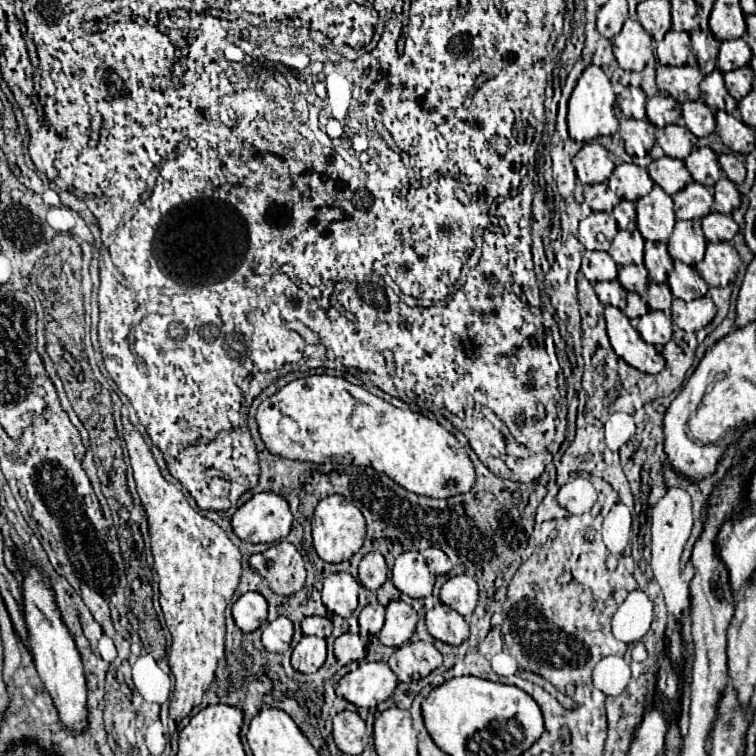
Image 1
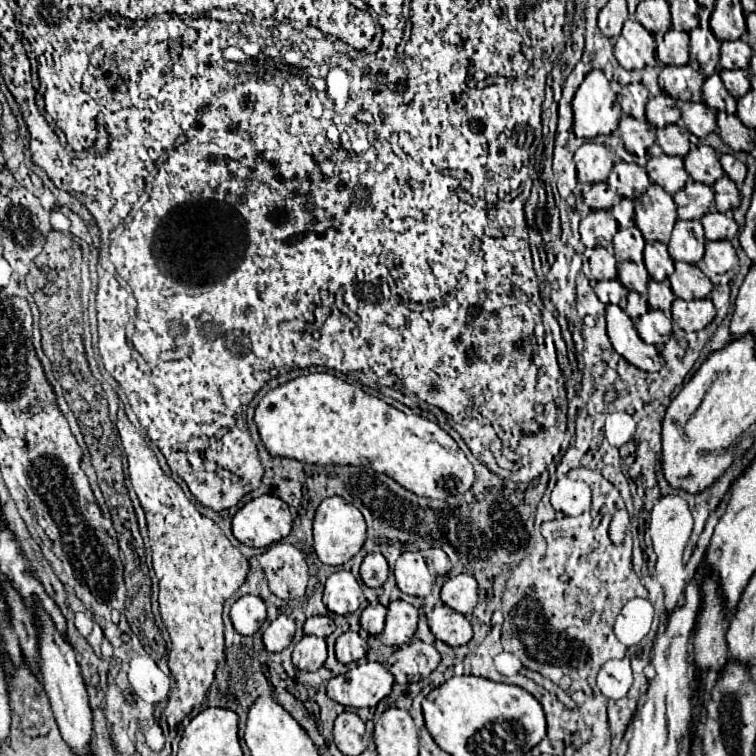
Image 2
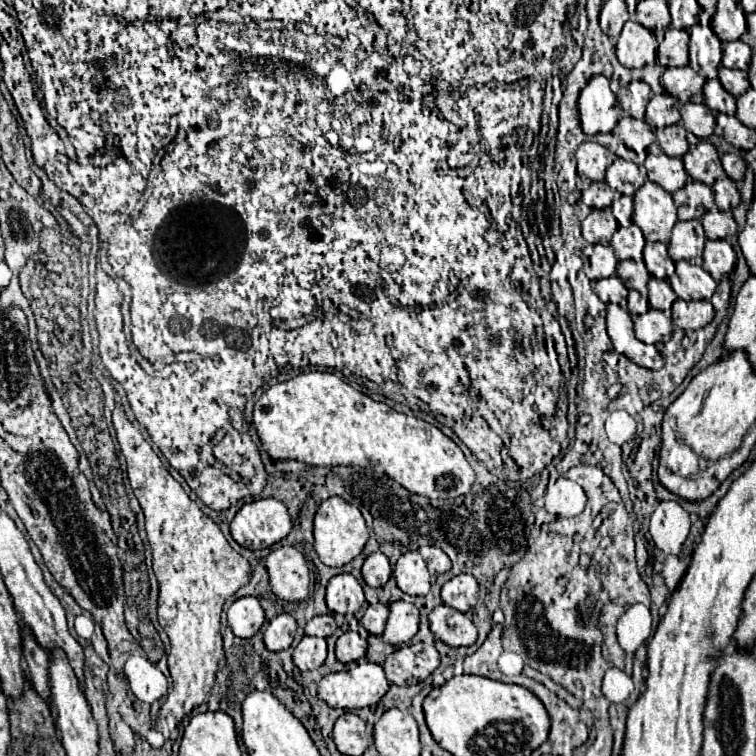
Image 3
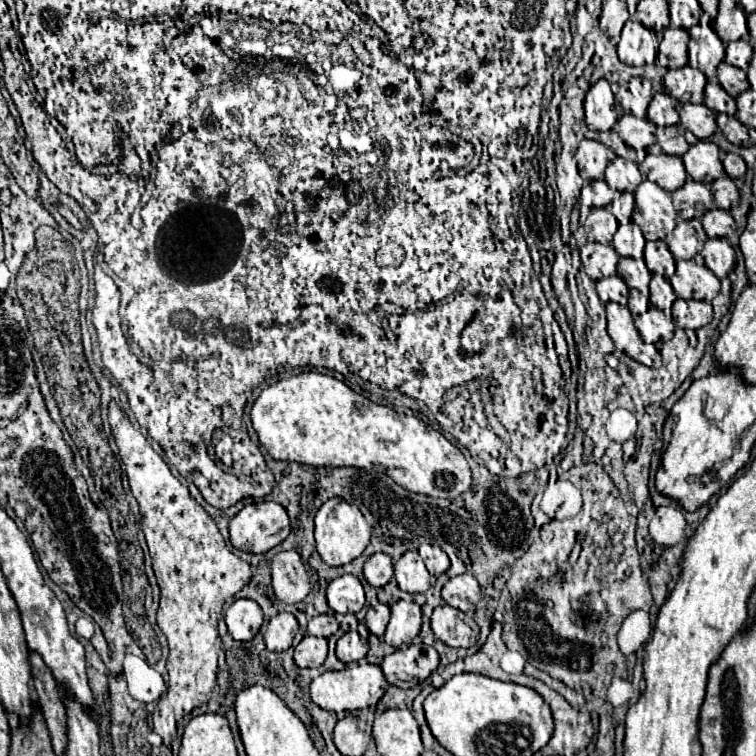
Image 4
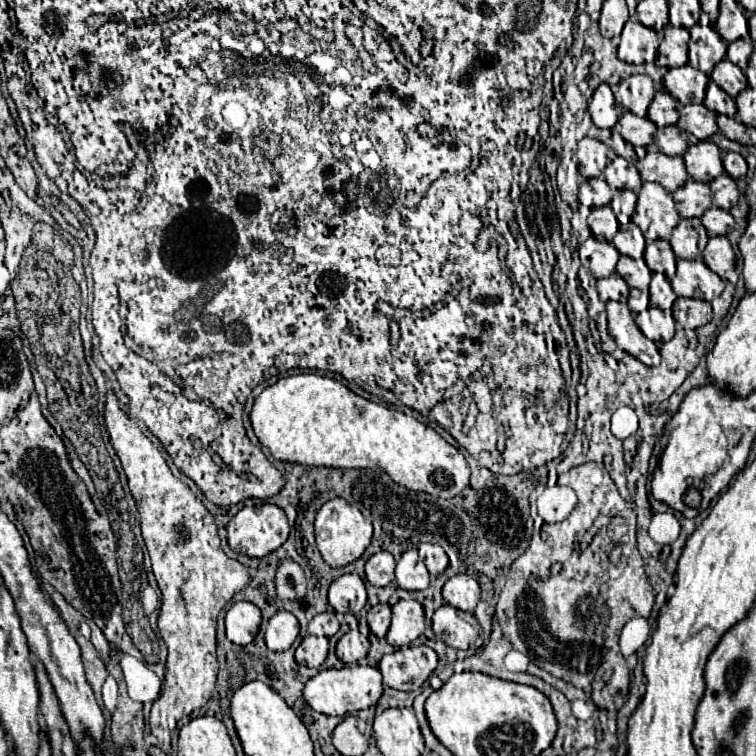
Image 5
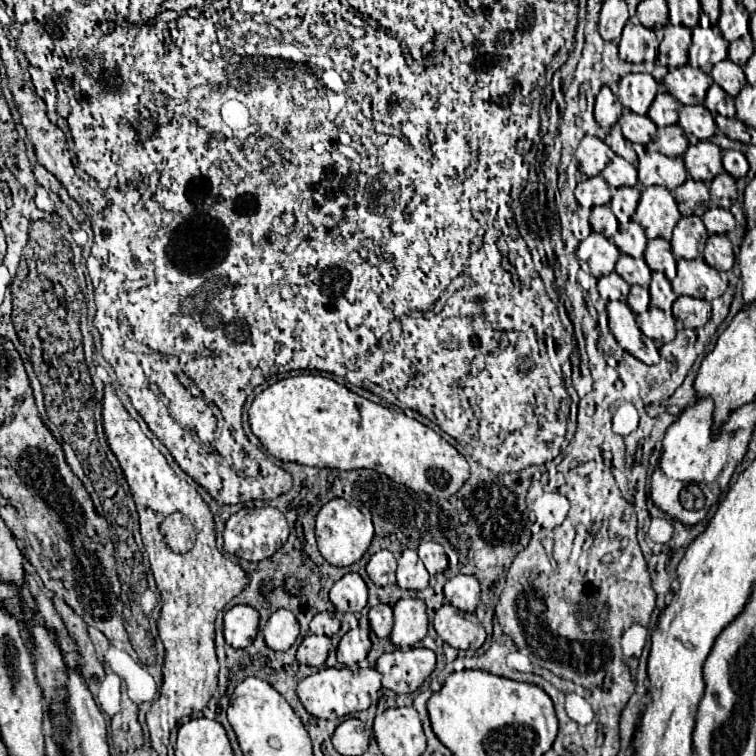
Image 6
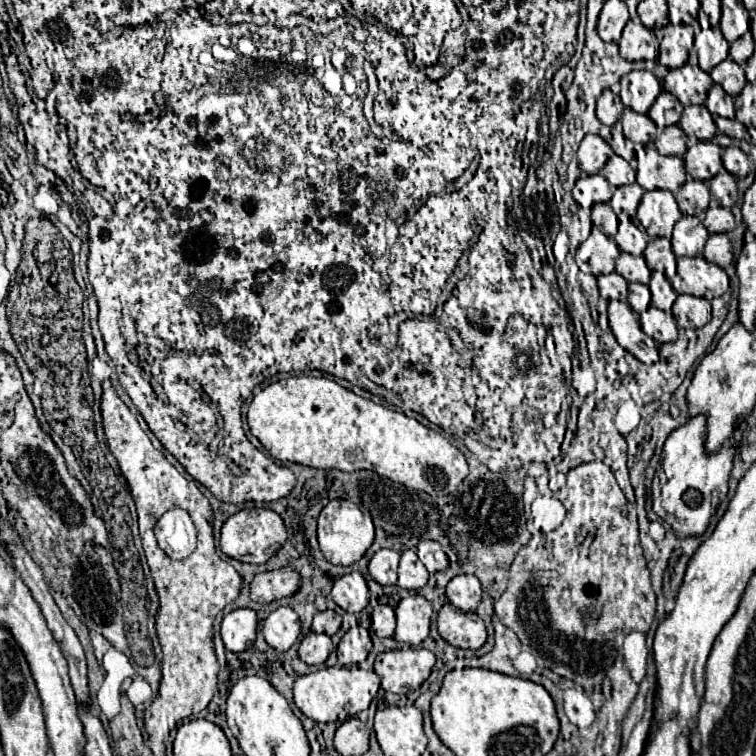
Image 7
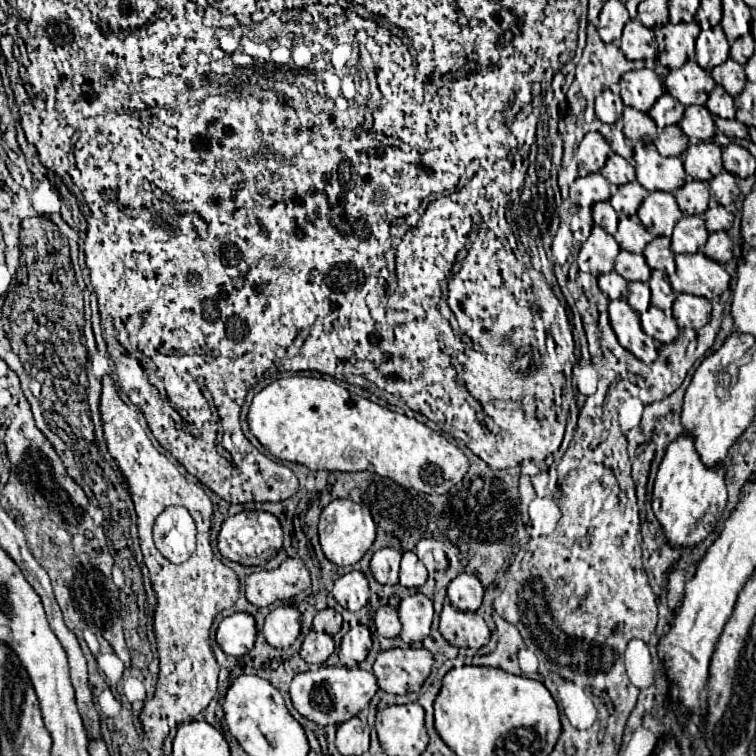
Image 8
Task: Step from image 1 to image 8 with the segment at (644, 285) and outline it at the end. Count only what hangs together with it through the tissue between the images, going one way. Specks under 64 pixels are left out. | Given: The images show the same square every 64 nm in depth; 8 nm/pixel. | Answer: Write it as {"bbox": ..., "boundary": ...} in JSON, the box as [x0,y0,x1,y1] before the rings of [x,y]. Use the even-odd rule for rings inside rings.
{"bbox":[614,250,650,282],"boundary":[[[620,250],[614,270],[620,276],[624,276],[628,282],[632,282],[632,280],[648,282],[650,280],[650,268],[648,268],[648,264],[646,264],[642,254],[632,254],[632,252]]]}

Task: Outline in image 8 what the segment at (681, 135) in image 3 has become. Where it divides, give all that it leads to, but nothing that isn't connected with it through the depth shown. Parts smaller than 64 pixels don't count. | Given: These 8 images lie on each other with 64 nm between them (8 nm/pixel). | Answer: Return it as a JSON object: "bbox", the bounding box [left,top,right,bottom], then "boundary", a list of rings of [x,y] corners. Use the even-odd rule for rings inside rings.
{"bbox":[654,126,688,156],"boundary":[[[668,126],[654,140],[654,146],[662,156],[680,156],[688,148],[688,136],[678,126]]]}

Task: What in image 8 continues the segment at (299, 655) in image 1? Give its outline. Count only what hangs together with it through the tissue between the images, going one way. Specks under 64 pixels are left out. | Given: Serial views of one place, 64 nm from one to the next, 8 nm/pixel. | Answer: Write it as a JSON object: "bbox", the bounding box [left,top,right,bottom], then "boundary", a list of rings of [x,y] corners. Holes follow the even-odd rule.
{"bbox":[300,630,334,664],"boundary":[[[310,630],[300,648],[300,656],[308,664],[324,664],[332,652],[334,652],[334,640],[328,634],[320,634],[316,630]]]}

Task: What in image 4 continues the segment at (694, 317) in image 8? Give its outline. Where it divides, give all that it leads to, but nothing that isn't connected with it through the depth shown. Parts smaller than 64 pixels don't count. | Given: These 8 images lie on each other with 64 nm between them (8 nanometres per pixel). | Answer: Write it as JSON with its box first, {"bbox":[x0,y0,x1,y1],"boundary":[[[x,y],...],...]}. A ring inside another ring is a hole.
{"bbox":[672,298,712,330],"boundary":[[[677,298],[672,305],[674,324],[678,328],[698,330],[712,322],[712,304],[700,300],[684,300]]]}

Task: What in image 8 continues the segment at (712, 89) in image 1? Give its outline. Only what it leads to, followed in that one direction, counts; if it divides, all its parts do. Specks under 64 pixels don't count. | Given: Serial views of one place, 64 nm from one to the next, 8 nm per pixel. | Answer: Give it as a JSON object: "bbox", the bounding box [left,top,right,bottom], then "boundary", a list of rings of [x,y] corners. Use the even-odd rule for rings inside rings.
{"bbox":[706,86,736,118],"boundary":[[[716,86],[706,102],[706,108],[714,114],[714,116],[720,116],[720,118],[734,118],[736,114],[736,108],[734,108],[734,100],[732,96],[722,88],[722,86]]]}

